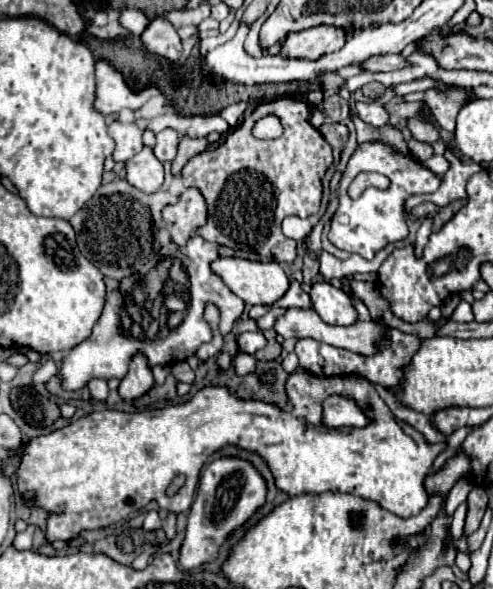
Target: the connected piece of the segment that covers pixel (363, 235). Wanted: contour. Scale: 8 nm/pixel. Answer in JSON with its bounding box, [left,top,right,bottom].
[328,143,440,259]

